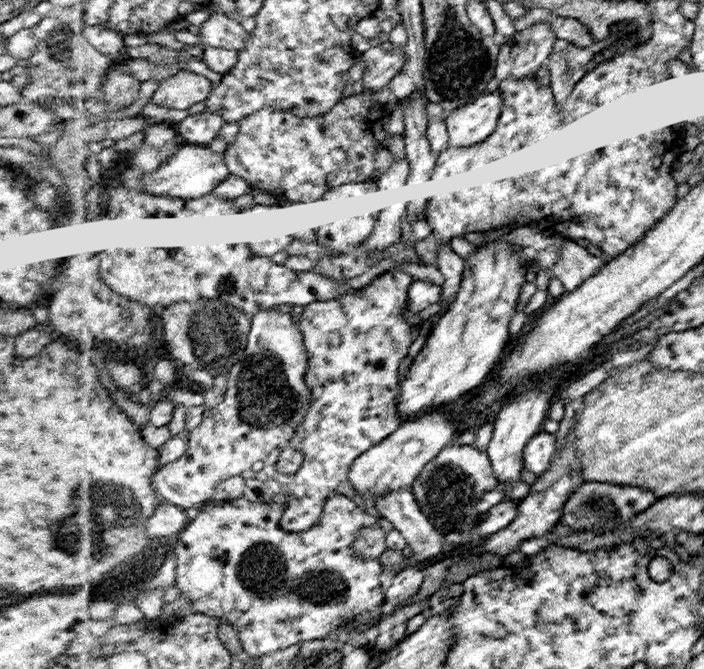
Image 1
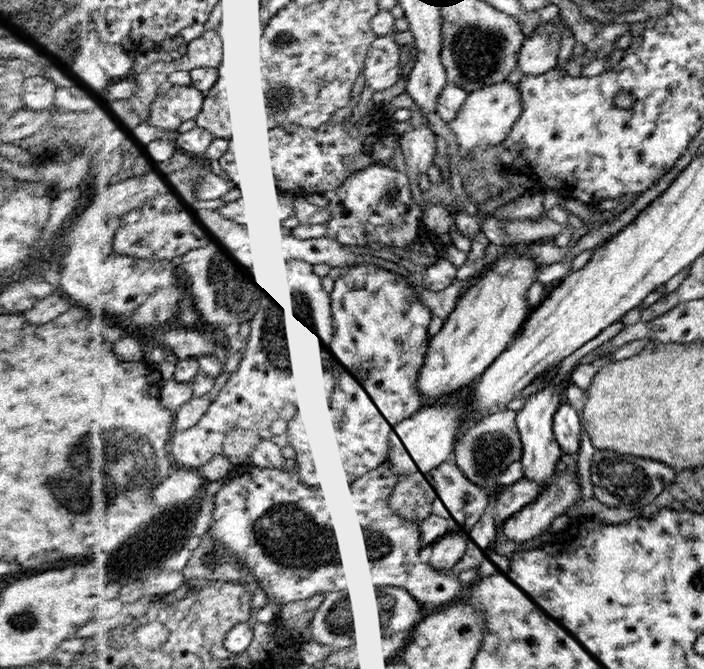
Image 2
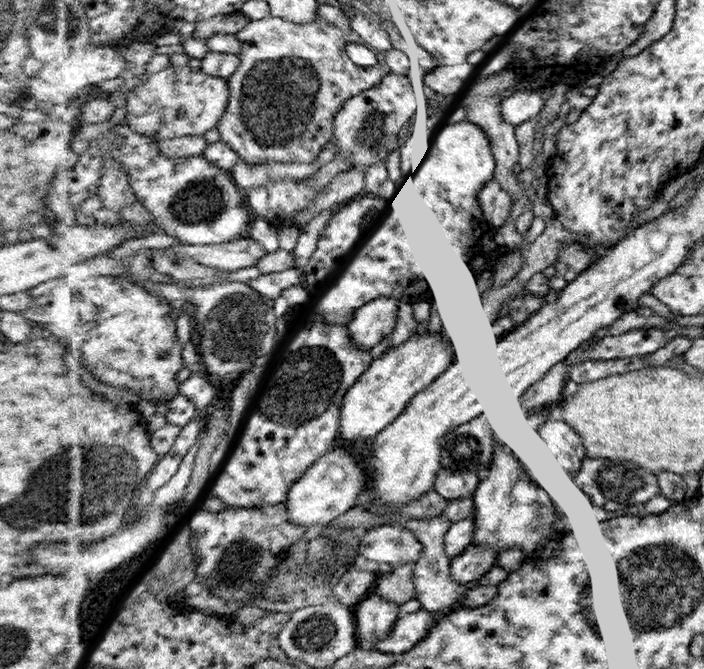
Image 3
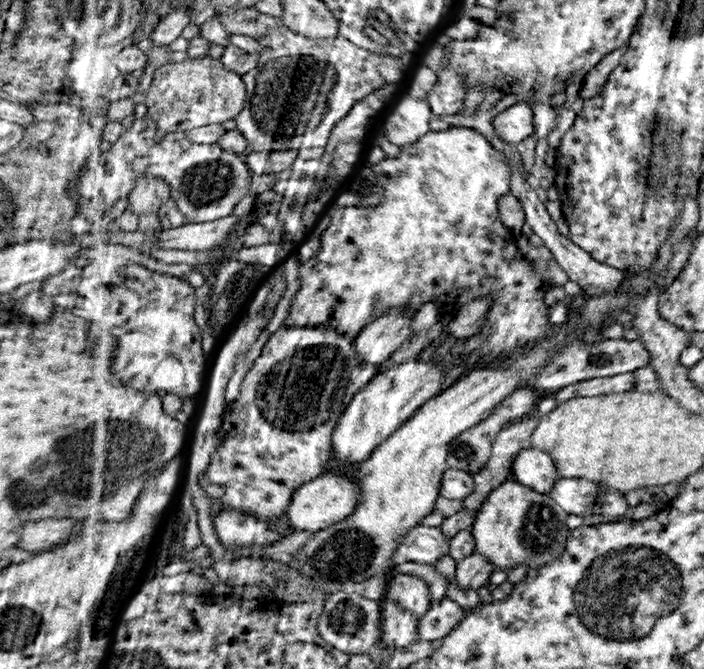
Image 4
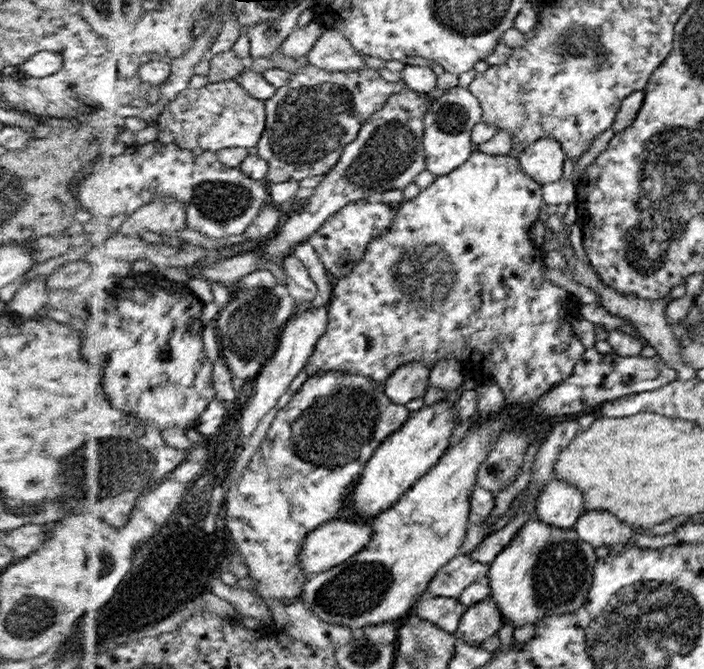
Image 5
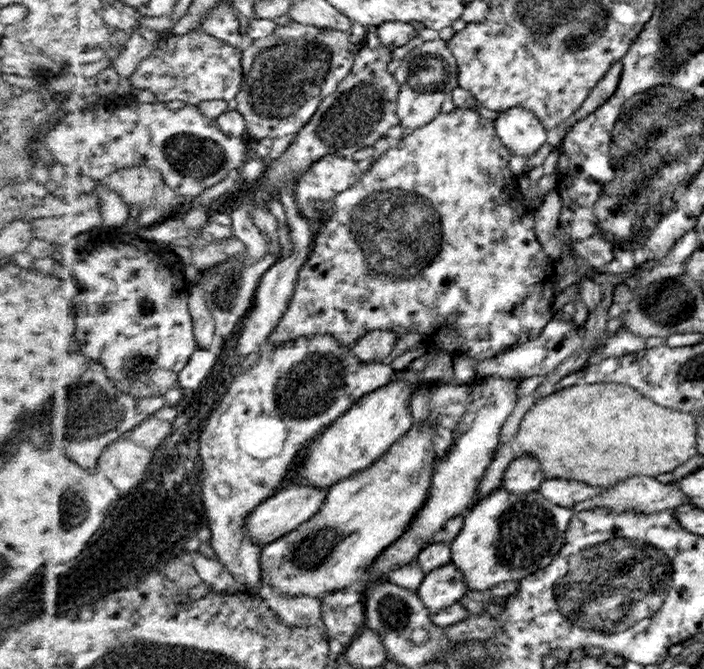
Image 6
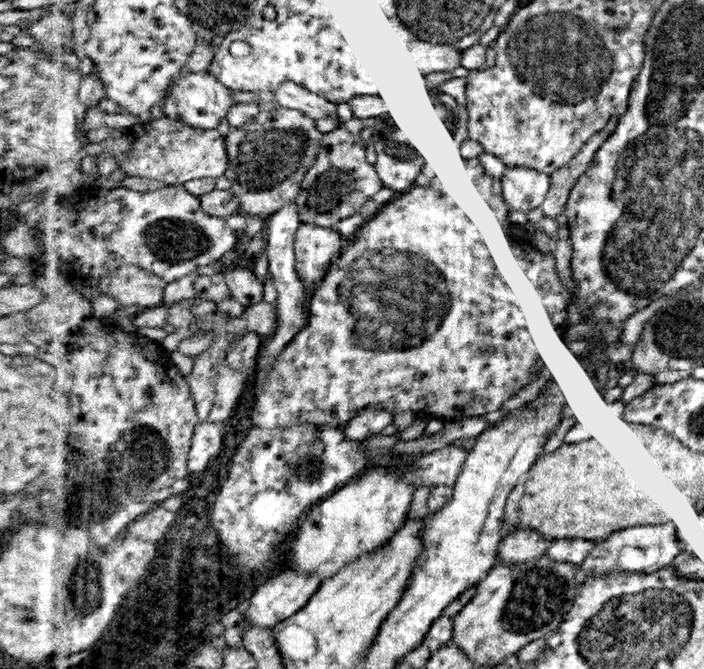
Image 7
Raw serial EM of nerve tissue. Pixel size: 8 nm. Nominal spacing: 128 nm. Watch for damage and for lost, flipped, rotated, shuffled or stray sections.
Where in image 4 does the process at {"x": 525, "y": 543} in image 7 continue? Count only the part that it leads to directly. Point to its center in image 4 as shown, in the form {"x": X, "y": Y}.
{"x": 533, "y": 469}

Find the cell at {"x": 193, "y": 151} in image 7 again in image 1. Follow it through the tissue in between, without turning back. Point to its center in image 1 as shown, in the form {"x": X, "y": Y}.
{"x": 182, "y": 92}

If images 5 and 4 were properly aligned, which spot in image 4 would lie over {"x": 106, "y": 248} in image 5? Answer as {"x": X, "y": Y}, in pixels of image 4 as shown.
{"x": 105, "y": 248}

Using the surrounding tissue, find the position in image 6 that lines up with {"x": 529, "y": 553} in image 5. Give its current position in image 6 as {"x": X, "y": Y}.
{"x": 495, "y": 507}

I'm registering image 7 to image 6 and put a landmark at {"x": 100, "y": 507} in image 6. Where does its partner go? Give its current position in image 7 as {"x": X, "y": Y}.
{"x": 107, "y": 595}

